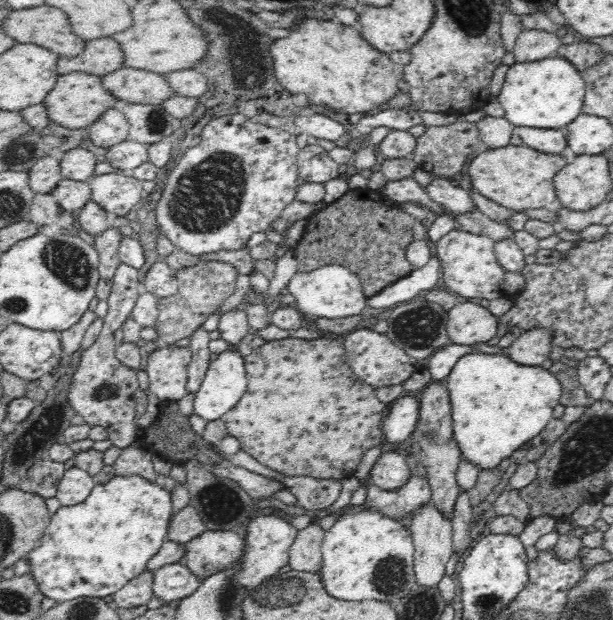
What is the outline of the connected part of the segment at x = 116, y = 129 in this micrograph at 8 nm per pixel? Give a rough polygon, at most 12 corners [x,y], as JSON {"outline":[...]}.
{"outline":[[108,109],[86,132],[105,149],[128,139],[129,122]]}

